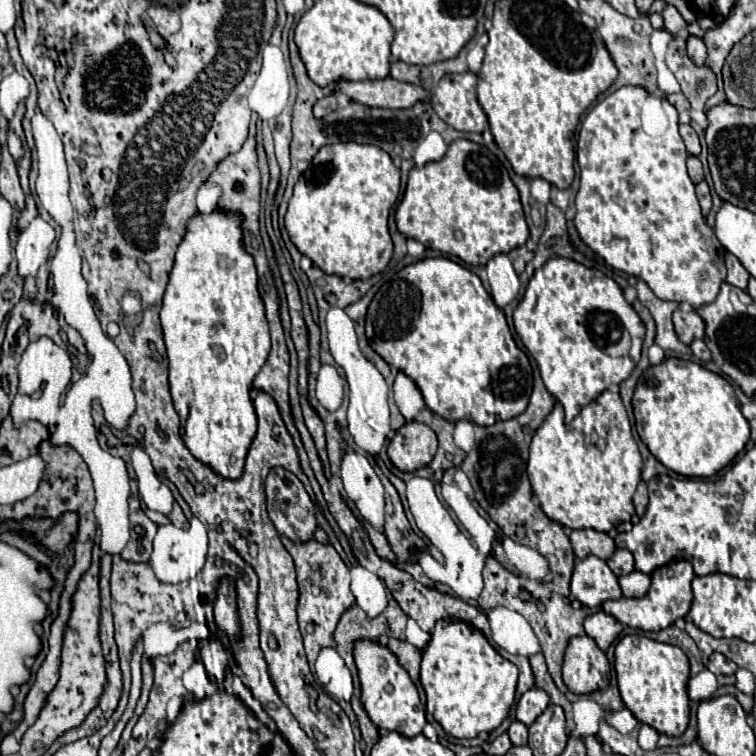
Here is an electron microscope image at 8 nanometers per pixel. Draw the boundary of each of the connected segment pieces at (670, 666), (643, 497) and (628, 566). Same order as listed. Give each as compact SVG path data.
M627 635L615 647L615 671L621 699L641 723L671 737L685 733L690 715L687 697L690 667L687 655L677 645L659 643L645 635Z
M641 481L641 483L637 485L635 495L633 495L633 505L635 505L635 511L637 511L637 515L639 515L639 517L645 513L647 503L649 503L649 501L647 501L647 485Z
M617 549L613 553L611 559L607 559L607 565L611 567L611 571L619 577L619 575L627 575L631 571L635 571L635 561L629 549Z

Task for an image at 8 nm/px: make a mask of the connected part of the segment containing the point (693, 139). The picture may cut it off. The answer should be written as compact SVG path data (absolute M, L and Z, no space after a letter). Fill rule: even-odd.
M681 125L679 131L681 131L681 137L683 137L683 141L685 141L687 151L689 151L691 155L699 155L699 153L701 153L701 143L699 143L699 137L697 137L697 133L693 131L693 127L691 127L691 125Z

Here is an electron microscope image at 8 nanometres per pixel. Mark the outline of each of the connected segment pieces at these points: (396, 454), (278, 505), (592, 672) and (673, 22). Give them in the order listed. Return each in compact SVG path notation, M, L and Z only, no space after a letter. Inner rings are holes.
M419 421L405 423L389 441L387 455L399 471L417 471L431 463L437 451L437 435Z
M275 467L267 481L265 481L265 493L267 493L267 511L269 517L275 525L275 529L279 531L279 535L289 537L293 543L305 543L311 541L317 529L317 521L315 521L315 505L311 501L311 497L307 495L303 483L289 471Z
M583 635L569 641L563 661L563 681L571 693L605 691L609 685L609 669L605 653L591 637Z
M667 5L667 9L661 13L663 15L663 19L665 19L665 29L669 31L669 33L673 33L673 35L681 35L683 33L683 29L685 29L685 19L681 17L681 13L675 9L675 7L669 7Z

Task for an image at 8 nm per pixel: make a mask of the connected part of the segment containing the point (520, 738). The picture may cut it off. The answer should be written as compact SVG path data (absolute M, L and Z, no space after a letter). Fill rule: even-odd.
M513 721L507 735L513 745L527 745L527 727L521 721Z

